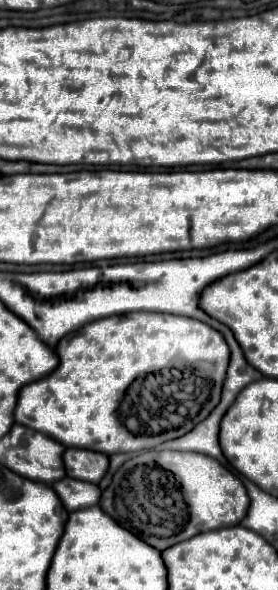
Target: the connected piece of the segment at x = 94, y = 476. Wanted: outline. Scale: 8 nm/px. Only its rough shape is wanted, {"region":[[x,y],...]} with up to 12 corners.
{"region":[[71,447],[63,461],[69,477],[99,483],[109,457]]}

